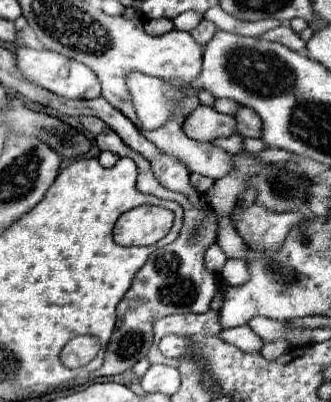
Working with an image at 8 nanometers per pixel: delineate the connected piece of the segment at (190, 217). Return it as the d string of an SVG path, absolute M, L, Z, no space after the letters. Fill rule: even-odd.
M103 132L99 136L95 136L95 142L99 146L99 150L109 150L117 156L131 156L139 168L139 178L137 178L137 188L145 194L155 194L159 198L165 200L175 200L183 206L183 228L177 236L175 242L153 250L153 254L147 258L145 266L135 274L131 288L127 290L127 294L123 296L123 300L117 306L117 326L115 332L109 340L109 346L105 350L105 362L99 370L93 372L93 376L115 376L121 374L125 370L129 370L133 364L137 364L139 360L143 360L151 348L151 322L153 318L163 318L167 314L173 312L195 312L195 314L203 314L209 310L209 302L217 290L217 282L219 278L213 276L211 272L205 270L203 266L203 256L207 252L207 248L217 240L217 230L219 230L219 216L213 208L197 208L185 194L181 192L173 192L167 190L165 186L159 184L159 180L155 178L149 162L135 150L131 150L127 144L123 144L123 140L113 132ZM195 222L199 222L199 226L203 226L203 234L199 238L199 242L191 244L189 242L189 234L195 228Z

